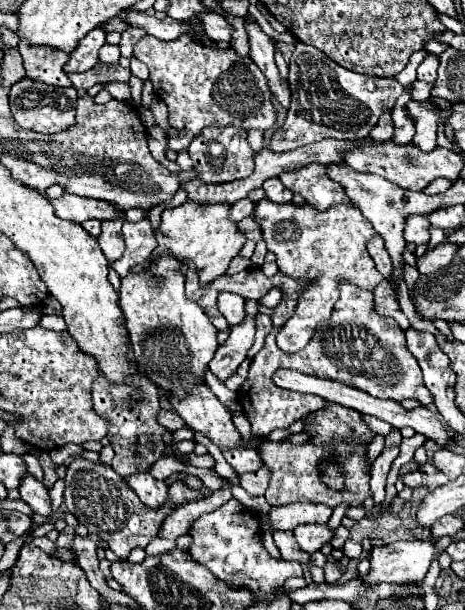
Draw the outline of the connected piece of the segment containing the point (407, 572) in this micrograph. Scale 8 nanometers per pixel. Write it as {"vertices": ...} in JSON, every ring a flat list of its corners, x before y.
{"vertices":[[413,540,391,542,387,546,375,546,371,550,371,570,367,576,359,576,365,582,423,582,431,562,437,558,437,542]]}

